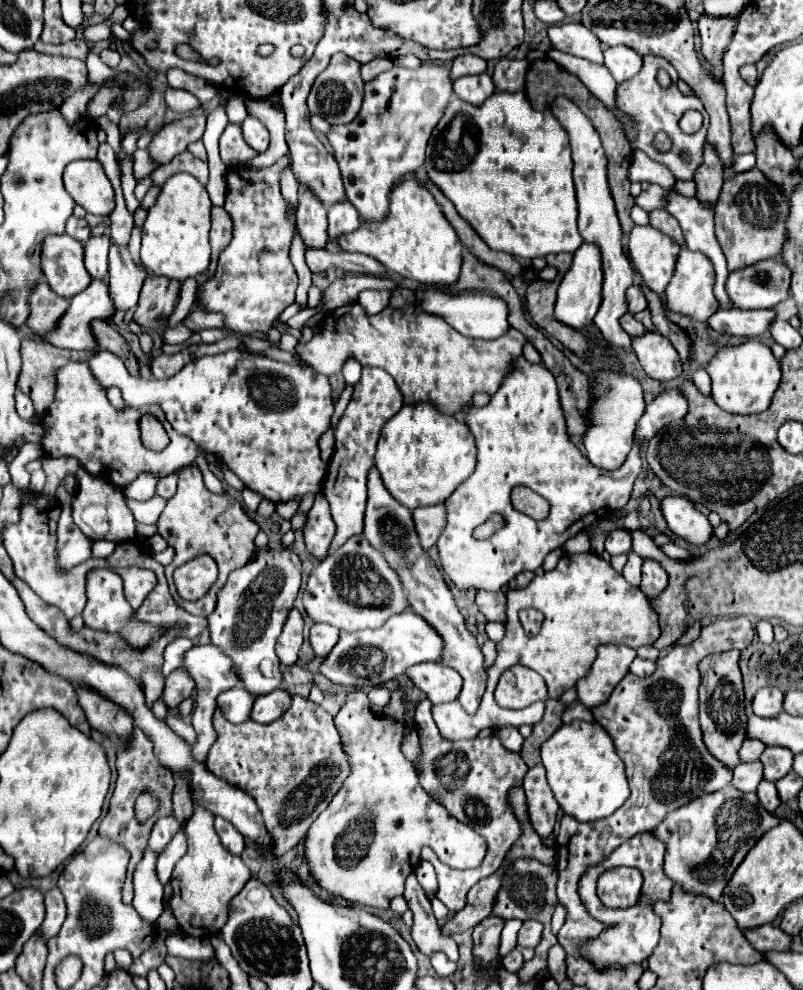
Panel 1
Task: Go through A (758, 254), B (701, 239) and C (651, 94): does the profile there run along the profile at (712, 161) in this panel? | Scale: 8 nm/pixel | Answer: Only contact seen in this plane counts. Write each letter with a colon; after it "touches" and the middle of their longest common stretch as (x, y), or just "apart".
A: touches (720, 190)
B: touches (702, 200)
C: touches (701, 160)

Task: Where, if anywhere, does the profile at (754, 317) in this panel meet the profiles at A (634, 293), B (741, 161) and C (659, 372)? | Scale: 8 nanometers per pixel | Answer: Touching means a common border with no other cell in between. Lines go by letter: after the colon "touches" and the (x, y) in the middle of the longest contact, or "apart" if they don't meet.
A: apart
B: apart
C: apart

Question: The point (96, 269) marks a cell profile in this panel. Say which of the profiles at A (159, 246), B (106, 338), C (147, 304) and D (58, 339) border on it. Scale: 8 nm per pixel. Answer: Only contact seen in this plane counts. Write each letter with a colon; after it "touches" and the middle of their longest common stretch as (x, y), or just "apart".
A: apart
B: apart
C: apart
D: touches (99, 279)

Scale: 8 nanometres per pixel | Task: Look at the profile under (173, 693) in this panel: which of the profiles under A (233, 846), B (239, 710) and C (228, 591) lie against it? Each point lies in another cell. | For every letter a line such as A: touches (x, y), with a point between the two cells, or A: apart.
A: apart
B: apart
C: apart

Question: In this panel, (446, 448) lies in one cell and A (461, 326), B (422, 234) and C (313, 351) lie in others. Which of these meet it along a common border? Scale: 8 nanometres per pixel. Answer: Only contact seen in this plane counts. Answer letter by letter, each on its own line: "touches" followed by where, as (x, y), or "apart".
A: apart
B: apart
C: touches (432, 403)

